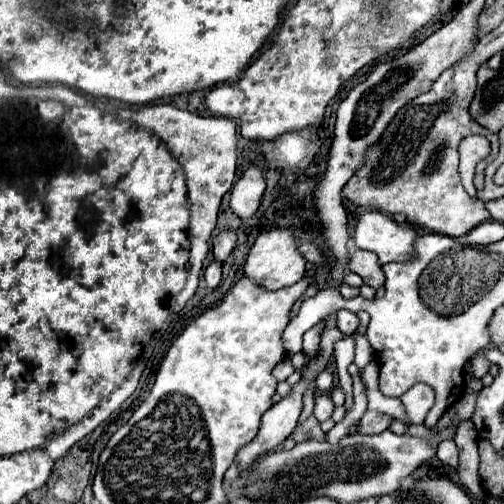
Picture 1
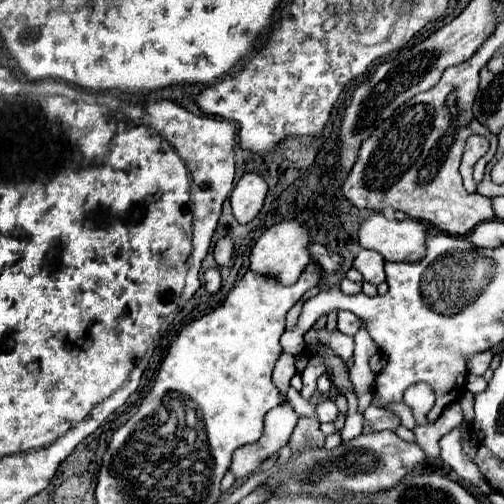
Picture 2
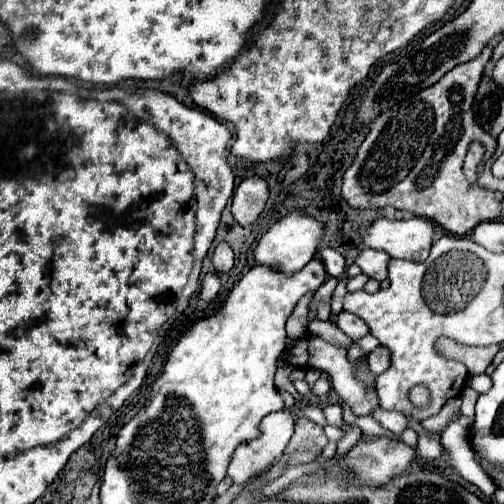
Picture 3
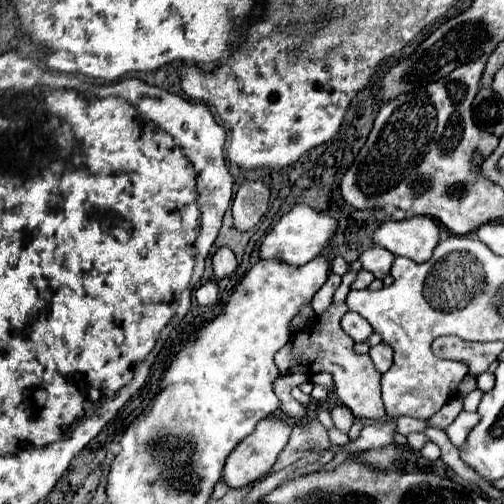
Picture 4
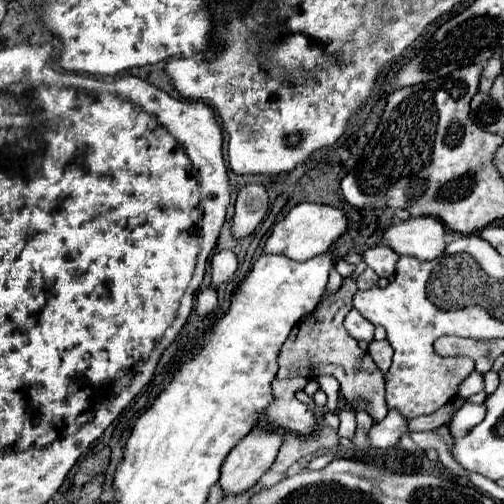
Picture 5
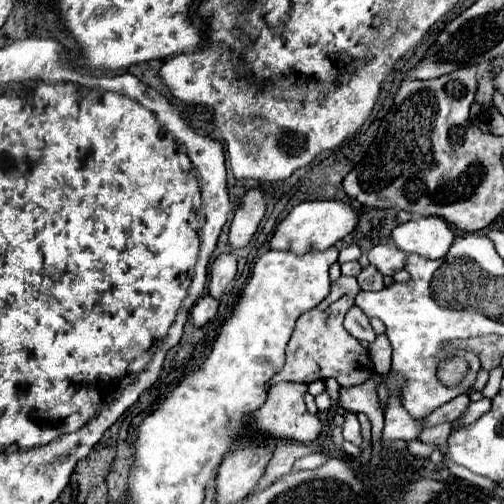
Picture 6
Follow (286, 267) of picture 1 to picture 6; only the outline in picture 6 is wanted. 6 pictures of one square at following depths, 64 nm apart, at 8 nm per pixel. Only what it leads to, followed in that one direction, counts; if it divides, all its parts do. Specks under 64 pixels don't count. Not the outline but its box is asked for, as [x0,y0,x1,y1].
[270,200,358,256]

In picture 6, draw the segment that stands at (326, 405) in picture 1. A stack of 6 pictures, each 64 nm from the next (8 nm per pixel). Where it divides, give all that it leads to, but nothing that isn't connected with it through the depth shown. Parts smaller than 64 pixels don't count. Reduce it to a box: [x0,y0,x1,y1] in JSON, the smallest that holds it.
[342,412,362,446]

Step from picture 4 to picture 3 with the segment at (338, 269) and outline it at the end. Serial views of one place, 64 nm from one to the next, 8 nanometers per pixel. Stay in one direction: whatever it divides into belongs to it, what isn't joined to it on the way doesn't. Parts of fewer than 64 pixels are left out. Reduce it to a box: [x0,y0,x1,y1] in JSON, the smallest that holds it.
[318,248,344,276]

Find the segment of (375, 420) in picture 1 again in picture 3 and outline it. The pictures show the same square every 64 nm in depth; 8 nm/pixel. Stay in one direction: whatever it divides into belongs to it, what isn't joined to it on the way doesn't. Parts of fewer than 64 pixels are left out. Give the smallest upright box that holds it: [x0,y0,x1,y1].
[370,408,408,436]

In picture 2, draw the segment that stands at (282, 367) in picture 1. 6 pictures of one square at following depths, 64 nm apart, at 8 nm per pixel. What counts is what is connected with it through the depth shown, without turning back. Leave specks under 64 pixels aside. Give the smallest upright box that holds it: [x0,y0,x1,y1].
[272,353,296,394]

